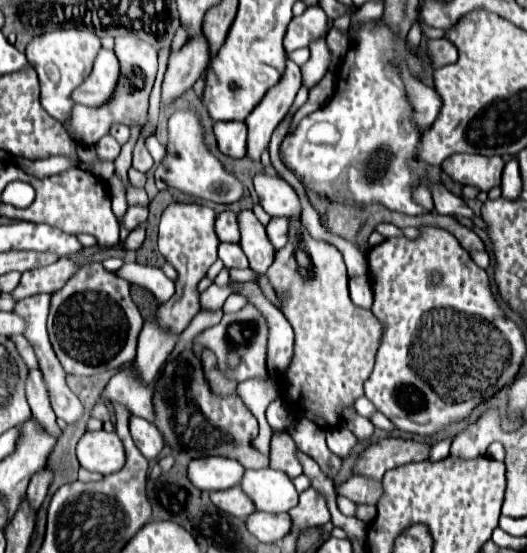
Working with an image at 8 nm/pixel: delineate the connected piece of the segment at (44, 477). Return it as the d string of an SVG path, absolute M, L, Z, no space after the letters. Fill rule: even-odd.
M44 468L42 472L32 476L32 480L30 480L30 504L34 510L38 510L40 504L44 502L50 482L52 482L52 472L48 468Z

